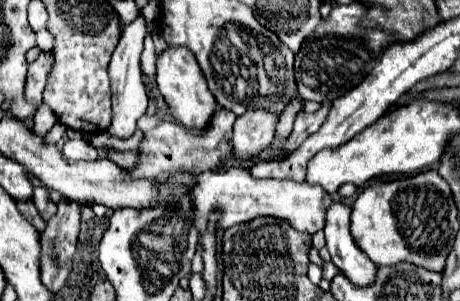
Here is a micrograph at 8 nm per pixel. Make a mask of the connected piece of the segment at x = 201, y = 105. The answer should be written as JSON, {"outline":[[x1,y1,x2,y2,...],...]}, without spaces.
{"outline":[[168,48,164,54,158,56,156,68,158,68,158,78,156,78,158,90,164,96,174,120,184,128,194,128,194,130,206,128,218,104,212,92,208,90,204,74,200,72,200,66,196,64,192,52,188,52,188,48]]}

